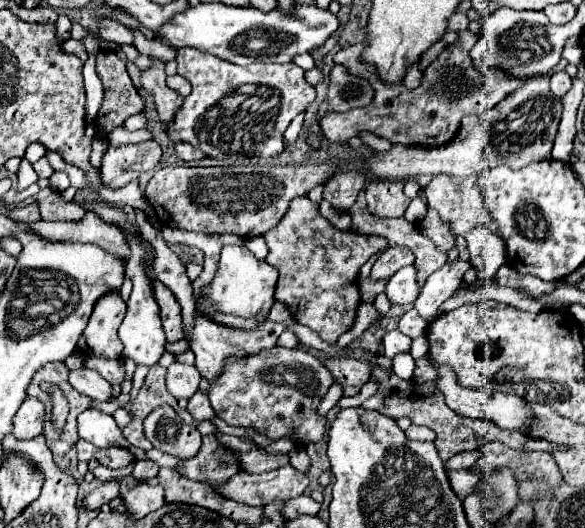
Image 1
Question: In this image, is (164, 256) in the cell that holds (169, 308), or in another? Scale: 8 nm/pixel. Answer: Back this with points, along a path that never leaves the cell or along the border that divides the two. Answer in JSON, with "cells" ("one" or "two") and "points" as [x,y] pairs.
{"cells":"two","points":[[152,275],[160,280],[160,282],[163,282],[180,303],[183,327]]}

